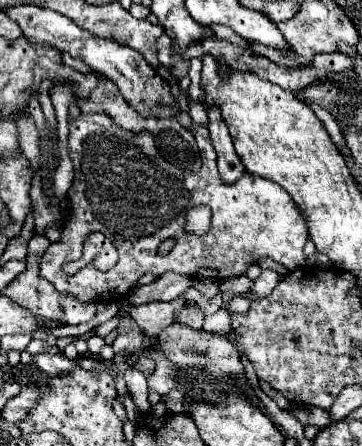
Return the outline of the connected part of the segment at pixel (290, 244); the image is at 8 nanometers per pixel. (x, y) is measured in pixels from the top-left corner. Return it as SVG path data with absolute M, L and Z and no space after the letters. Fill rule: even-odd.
M81 113L79 117L69 117L69 159L73 163L73 185L69 189L69 203L71 203L71 217L61 229L61 237L57 243L49 245L41 259L41 275L53 283L53 287L61 295L71 295L81 303L99 303L99 301L115 301L125 297L139 281L141 275L153 273L163 275L167 271L189 275L189 277L203 277L203 279L227 279L243 275L245 269L265 257L275 259L277 263L285 265L289 271L295 267L305 265L303 245L307 241L307 227L305 219L301 219L293 199L283 191L277 183L253 177L249 173L243 173L241 179L235 183L225 183L219 177L217 163L215 163L215 149L211 147L207 125L191 123L189 131L195 135L199 143L199 155L201 155L201 171L199 173L187 173L187 171L173 171L173 165L163 159L159 149L155 147L155 141L149 133L131 133L115 125L115 121L105 113ZM207 205L211 209L211 229L203 237L195 237L183 229L185 215L191 207ZM91 231L101 231L119 251L119 263L109 271L99 271L93 265L87 265L75 275L65 275L61 271L61 265L67 261L81 259L83 241ZM175 237L177 245L167 257L157 257L157 247L161 241Z

